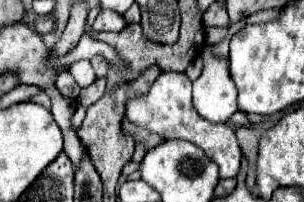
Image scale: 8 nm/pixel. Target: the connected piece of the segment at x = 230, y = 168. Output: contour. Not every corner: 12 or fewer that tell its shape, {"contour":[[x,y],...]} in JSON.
{"contour":[[161,72],[127,118],[163,140],[197,144],[221,178],[237,178],[241,148],[227,124],[191,106],[191,80]]}

